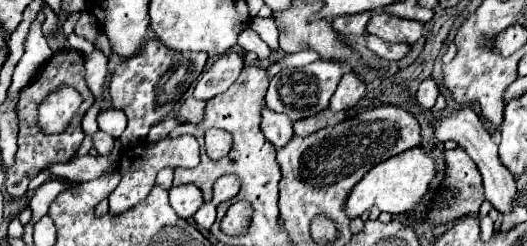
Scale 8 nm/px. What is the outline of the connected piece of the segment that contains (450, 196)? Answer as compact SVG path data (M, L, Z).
M456 147L452 151L444 153L446 159L446 169L444 169L444 181L440 191L434 195L432 203L428 205L426 213L422 215L422 221L426 221L428 225L444 225L450 221L456 221L458 217L464 215L478 215L478 209L484 201L484 187L482 187L482 177L478 173L476 163L466 155L466 151L462 147Z

